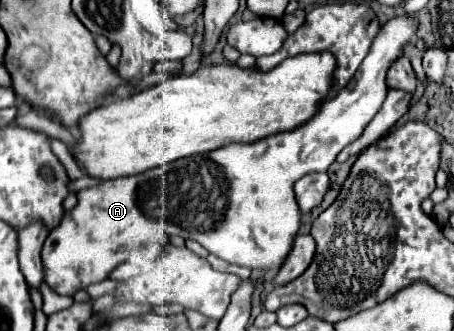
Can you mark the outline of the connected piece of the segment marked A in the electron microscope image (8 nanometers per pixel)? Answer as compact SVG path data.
M397 16L381 26L371 52L367 54L351 82L333 100L325 102L317 110L315 118L307 120L295 130L271 134L251 144L227 144L213 152L175 160L137 176L103 180L97 186L77 192L77 206L63 214L61 222L49 232L47 240L43 242L41 262L45 282L57 294L73 296L79 288L87 288L89 284L105 280L113 268L127 260L125 256L131 252L135 242L149 242L155 232L197 240L211 254L231 264L247 266L251 270L263 268L277 272L277 268L283 264L283 258L287 258L291 250L301 220L299 206L295 206L295 194L291 194L291 182L309 172L325 172L335 162L335 156L363 132L365 124L373 118L373 114L379 112L379 106L387 96L385 74L391 62L403 56L403 46L413 40L415 32L417 22L413 16Z

